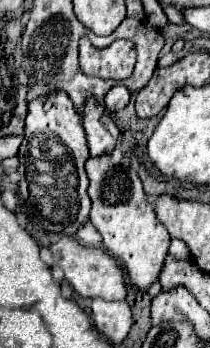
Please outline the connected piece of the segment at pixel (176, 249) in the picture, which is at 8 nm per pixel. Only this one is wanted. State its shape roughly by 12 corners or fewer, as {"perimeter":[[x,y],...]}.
{"perimeter":[[171,241],[169,253],[175,259],[191,259],[187,245]]}

